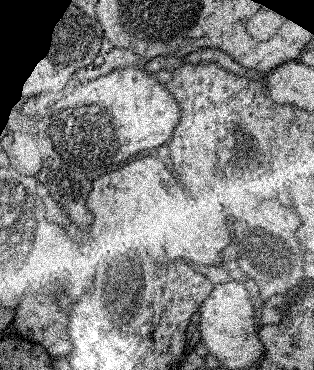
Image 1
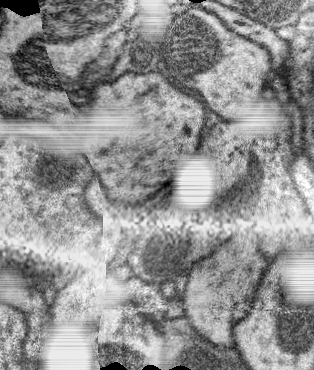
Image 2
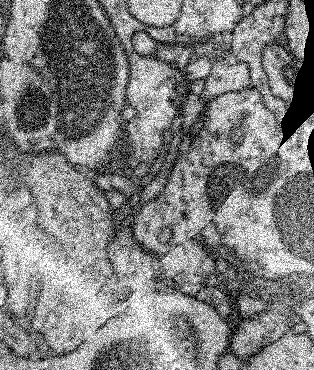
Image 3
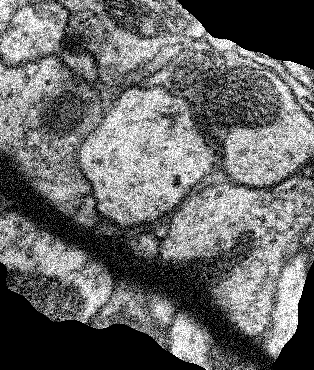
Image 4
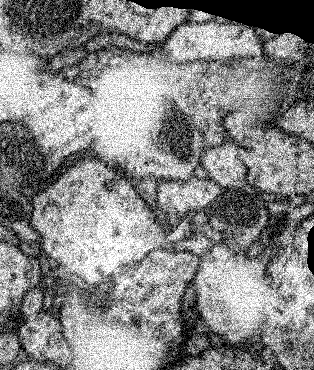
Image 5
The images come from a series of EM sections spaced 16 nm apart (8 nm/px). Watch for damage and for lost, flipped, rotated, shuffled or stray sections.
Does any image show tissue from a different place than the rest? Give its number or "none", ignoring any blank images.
3

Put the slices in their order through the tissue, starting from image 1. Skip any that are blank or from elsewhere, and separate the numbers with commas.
1, 5, 4, 2

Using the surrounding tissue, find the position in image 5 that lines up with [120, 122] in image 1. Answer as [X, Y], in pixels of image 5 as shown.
[37, 131]

